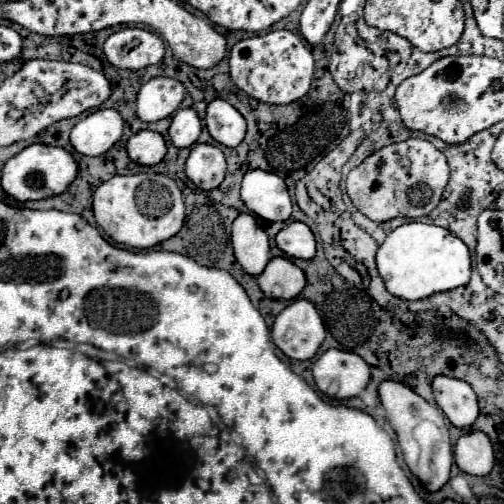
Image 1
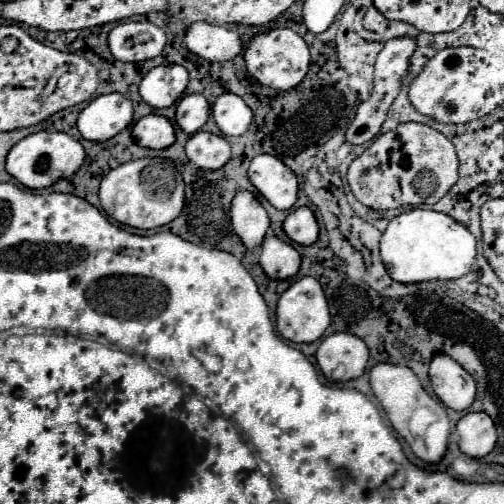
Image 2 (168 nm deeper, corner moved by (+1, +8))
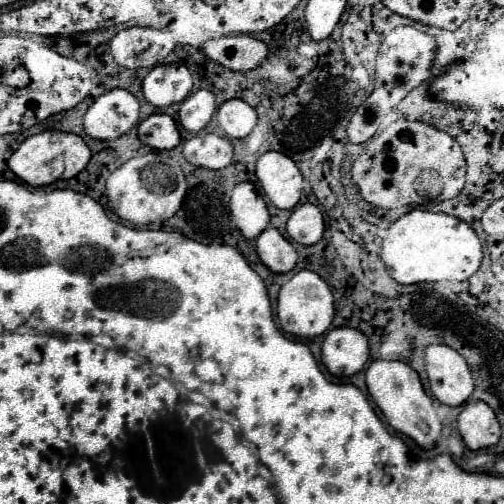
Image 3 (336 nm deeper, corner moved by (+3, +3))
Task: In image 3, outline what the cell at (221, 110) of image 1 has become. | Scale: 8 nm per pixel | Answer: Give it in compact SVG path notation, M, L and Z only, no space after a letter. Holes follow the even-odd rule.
M229 99L219 107L217 121L219 121L219 127L225 131L227 137L241 139L253 131L255 123L257 123L257 113L245 101Z

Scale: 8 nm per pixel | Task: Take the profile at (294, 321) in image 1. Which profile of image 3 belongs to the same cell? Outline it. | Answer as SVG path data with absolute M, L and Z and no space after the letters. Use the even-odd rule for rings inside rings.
M309 269L297 271L281 289L279 289L279 301L277 301L277 317L283 327L283 331L297 335L297 337L317 337L323 335L333 317L335 317L335 305L333 305L333 295L327 283Z

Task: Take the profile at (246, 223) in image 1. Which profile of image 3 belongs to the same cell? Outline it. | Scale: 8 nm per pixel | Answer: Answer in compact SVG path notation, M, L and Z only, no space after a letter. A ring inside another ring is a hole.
M251 181L237 183L229 201L231 217L247 239L255 239L269 225L269 211Z

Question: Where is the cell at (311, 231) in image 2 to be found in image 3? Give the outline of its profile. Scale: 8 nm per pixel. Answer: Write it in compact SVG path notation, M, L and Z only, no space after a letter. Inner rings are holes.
M313 203L297 205L287 221L289 237L301 245L315 245L317 241L321 241L323 231L325 231L323 215L319 207L315 207Z

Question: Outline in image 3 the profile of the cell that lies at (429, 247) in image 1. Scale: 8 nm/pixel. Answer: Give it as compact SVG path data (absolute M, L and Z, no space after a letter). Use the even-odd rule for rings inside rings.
M413 209L399 217L395 223L391 223L391 227L387 229L381 259L389 275L401 285L465 281L479 269L483 251L477 233L465 221L447 213Z

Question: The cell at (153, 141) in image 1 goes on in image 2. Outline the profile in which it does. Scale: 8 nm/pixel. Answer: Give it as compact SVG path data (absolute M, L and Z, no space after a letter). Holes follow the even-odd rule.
M143 116L131 130L135 142L143 148L151 148L151 150L161 150L167 148L175 142L175 130L171 126L171 122L163 116Z

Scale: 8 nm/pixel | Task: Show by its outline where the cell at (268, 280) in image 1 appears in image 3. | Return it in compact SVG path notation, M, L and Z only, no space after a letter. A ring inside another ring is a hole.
M267 225L267 229L255 239L257 253L261 261L275 273L287 273L297 263L295 247L279 233L277 227Z

